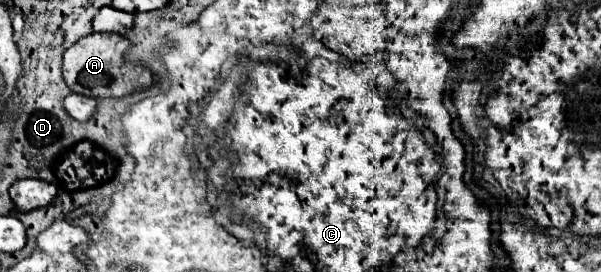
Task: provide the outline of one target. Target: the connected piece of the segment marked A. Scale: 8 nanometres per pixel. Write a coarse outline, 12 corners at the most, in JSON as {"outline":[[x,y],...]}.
{"outline":[[90,34],[62,58],[68,88],[118,98],[152,84],[122,60],[130,42]]}

